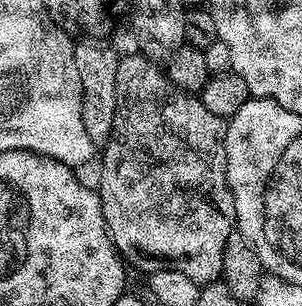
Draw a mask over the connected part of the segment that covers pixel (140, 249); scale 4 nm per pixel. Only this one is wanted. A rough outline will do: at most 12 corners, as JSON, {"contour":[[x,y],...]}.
{"contour":[[123,54],[96,190],[114,250],[199,285],[235,230],[226,123]]}

